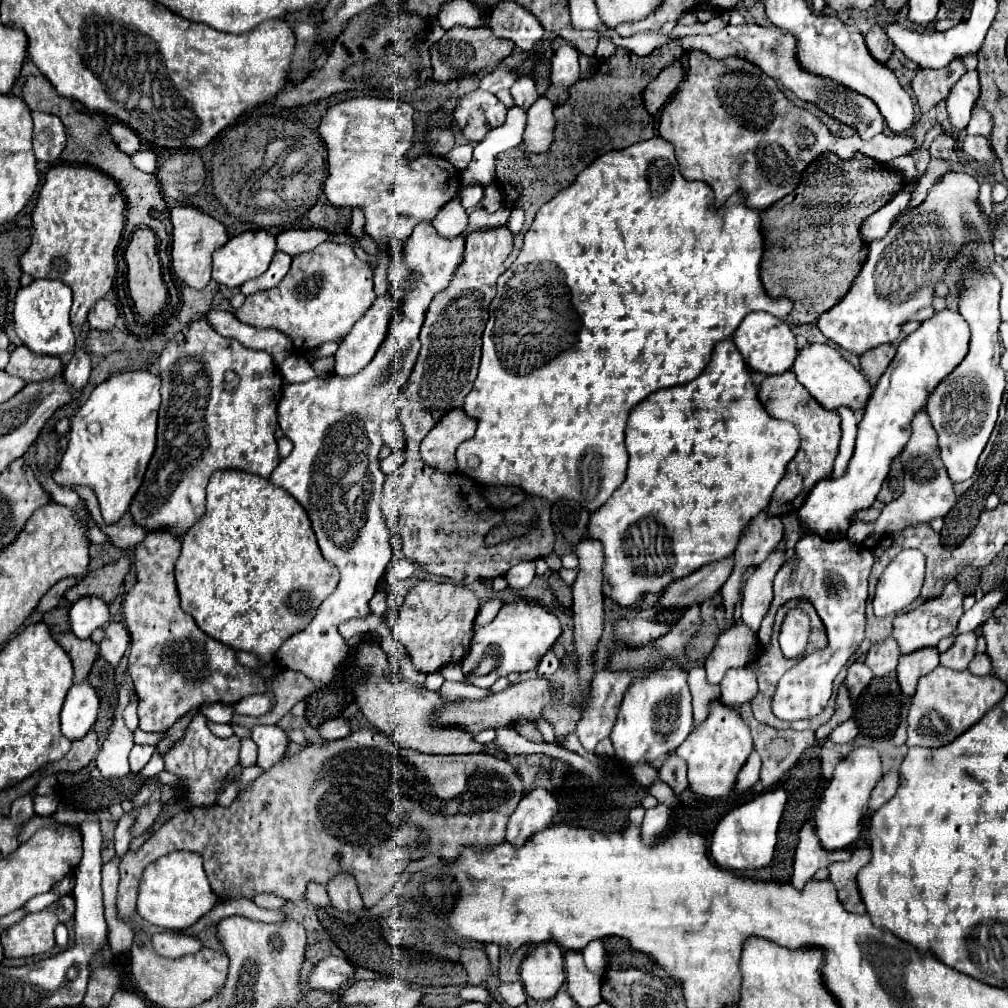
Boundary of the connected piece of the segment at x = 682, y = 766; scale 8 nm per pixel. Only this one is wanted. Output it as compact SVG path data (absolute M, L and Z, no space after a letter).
M670 754L658 770L658 778L666 782L676 794L688 788L687 765L680 756Z

